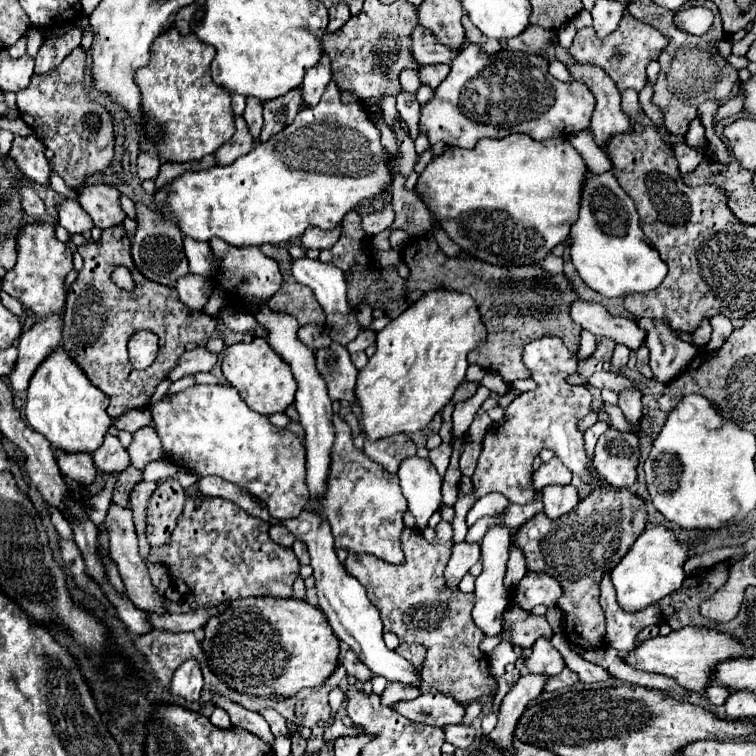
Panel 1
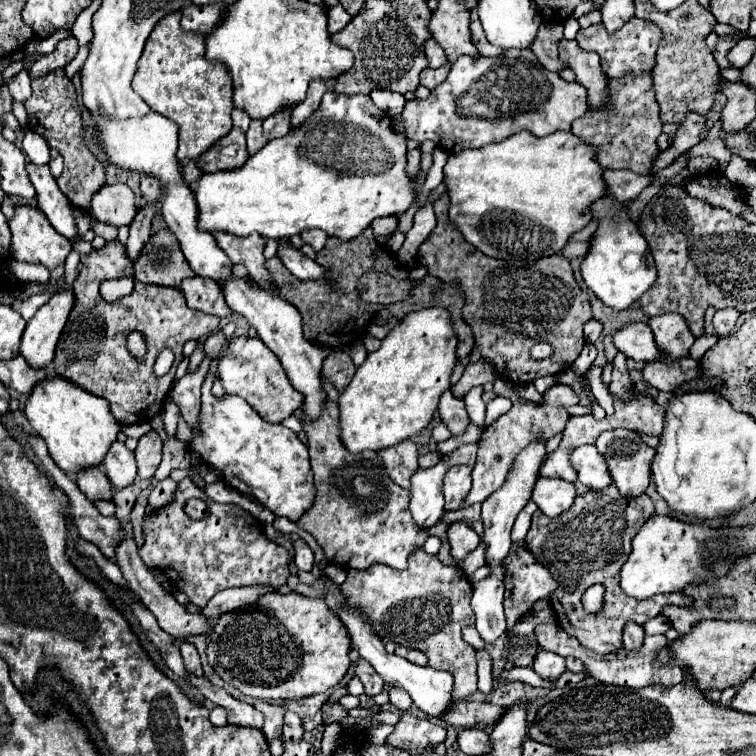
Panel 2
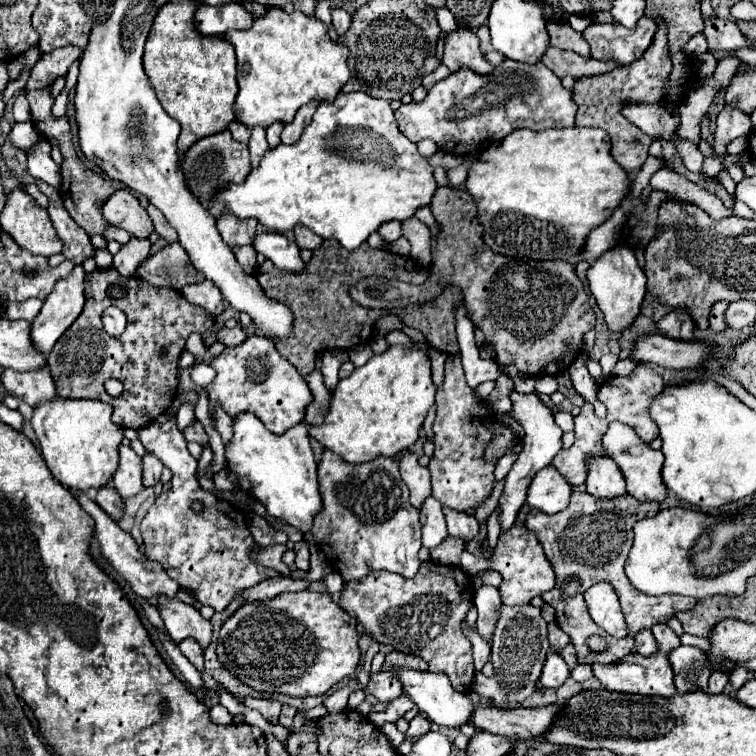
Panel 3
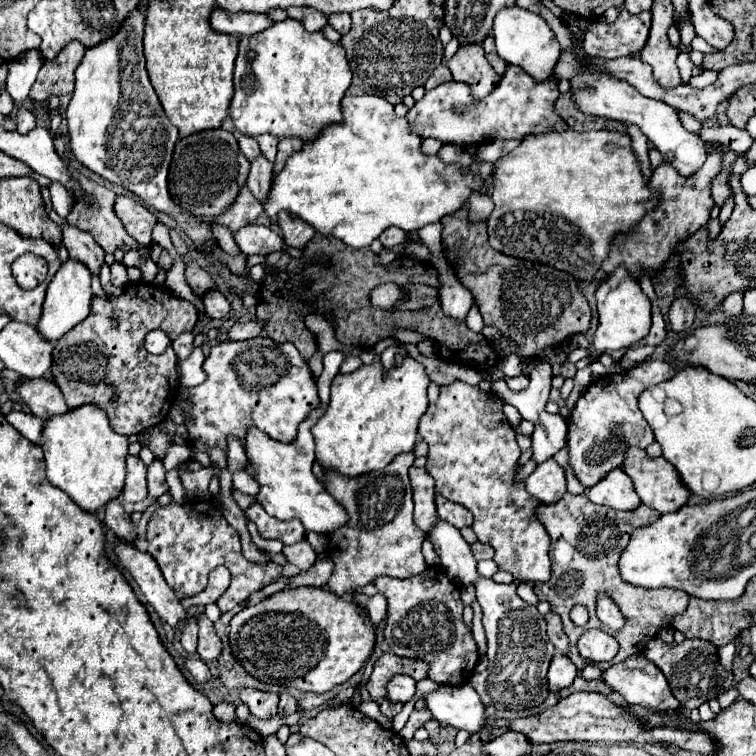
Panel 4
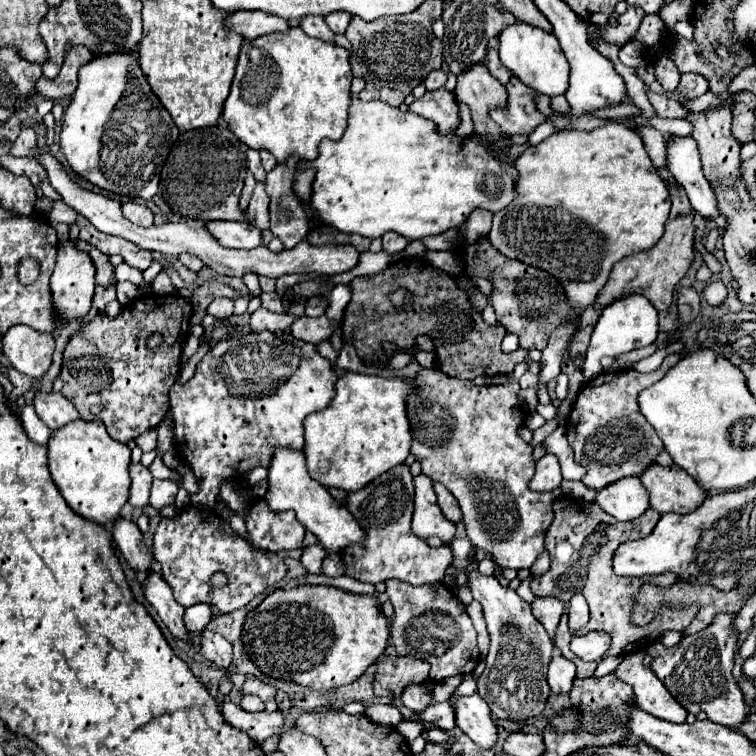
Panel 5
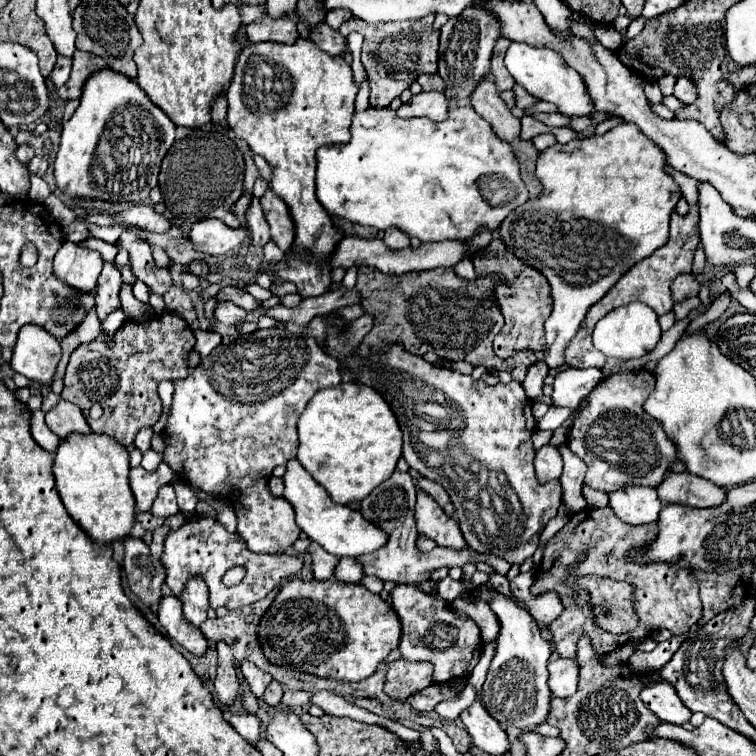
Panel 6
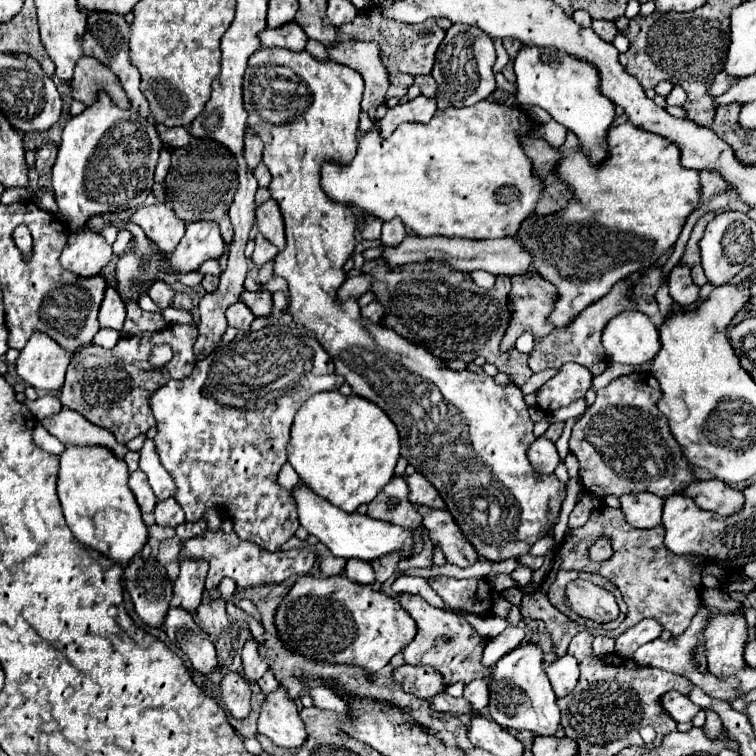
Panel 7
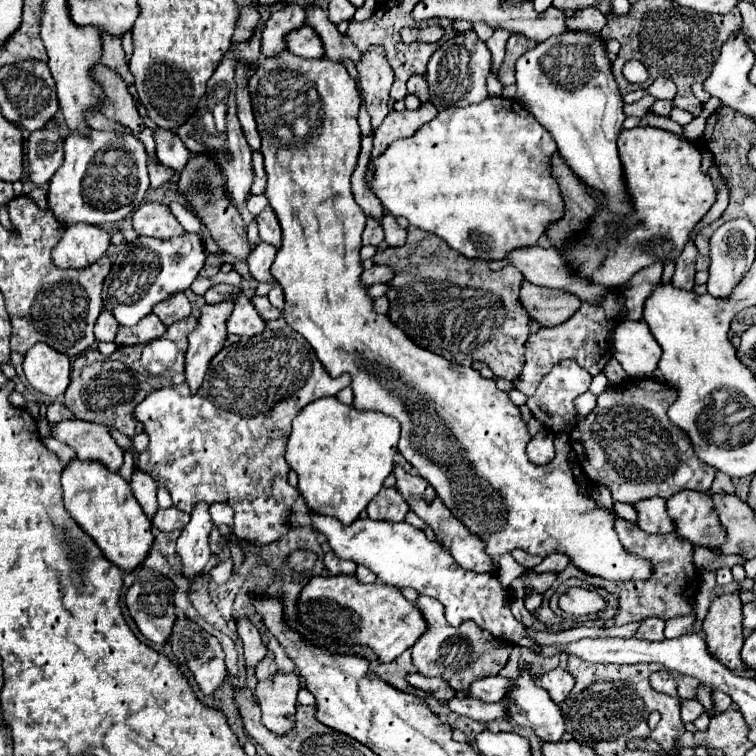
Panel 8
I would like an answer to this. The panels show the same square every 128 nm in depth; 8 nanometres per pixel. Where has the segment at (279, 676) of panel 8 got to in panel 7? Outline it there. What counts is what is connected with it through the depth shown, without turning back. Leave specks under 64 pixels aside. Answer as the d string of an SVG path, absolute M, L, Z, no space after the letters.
M282 684L276 692L266 694L258 716L258 732L282 748L298 748L306 742L306 730L298 716L296 702Z

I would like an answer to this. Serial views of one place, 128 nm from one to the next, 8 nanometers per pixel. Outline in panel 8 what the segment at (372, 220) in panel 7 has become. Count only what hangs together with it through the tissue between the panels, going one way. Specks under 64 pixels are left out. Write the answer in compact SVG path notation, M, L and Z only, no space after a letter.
M363 136L357 166L351 176L351 185L356 203L364 210L367 216L379 221L383 216L384 208L364 182L372 148L373 136Z

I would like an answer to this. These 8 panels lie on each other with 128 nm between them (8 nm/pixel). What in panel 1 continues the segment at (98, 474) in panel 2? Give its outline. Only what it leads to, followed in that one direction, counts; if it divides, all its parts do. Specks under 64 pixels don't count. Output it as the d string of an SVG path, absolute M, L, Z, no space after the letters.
M56 452L58 466L62 474L80 486L90 486L96 482L96 466L90 454L66 454L66 452Z

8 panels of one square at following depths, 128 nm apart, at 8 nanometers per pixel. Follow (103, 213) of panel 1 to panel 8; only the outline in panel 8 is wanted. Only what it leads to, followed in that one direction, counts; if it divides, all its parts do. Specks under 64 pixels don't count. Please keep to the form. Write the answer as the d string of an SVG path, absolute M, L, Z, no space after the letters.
M158 202L142 204L134 212L132 220L134 220L134 230L140 236L154 236L154 238L168 240L172 236L182 236L184 234L184 228L174 218L170 208L164 206L164 204L158 204Z

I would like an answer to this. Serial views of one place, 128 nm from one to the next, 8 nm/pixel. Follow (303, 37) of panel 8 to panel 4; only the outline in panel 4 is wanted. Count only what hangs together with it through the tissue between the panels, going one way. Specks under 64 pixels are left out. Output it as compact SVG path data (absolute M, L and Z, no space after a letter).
M216 8L210 16L210 24L216 32L222 34L238 34L238 36L254 36L274 24L268 14L256 12L224 12Z

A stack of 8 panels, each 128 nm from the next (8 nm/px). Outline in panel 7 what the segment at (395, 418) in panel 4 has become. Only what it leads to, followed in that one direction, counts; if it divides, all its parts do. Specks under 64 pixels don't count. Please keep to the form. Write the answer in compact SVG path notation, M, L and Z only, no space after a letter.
M332 390L332 392L314 394L296 412L286 452L288 452L288 462L298 472L300 480L314 494L322 496L324 500L342 508L344 512L356 512L358 506L374 500L376 494L390 482L396 460L400 458L400 436L392 420L376 404L356 394L342 396L340 392Z

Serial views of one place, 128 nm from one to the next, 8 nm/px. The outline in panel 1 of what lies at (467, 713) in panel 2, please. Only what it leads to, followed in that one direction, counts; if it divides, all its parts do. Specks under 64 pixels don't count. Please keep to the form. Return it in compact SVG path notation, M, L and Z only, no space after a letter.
M434 690L434 694L430 694L430 692L420 694L412 702L400 702L394 706L394 710L412 722L422 722L422 724L430 724L430 726L460 724L466 714L462 704L458 704L452 696L440 694L436 690Z

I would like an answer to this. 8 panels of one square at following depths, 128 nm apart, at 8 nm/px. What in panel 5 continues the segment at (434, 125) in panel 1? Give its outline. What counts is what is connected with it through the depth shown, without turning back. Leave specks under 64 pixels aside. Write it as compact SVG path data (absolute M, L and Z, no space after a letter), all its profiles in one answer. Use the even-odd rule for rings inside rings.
M516 76L510 78L508 86L508 106L490 110L492 120L502 128L506 134L530 134L536 126L540 126L546 116L536 110L534 96L536 92L522 84ZM446 88L426 92L420 100L414 100L408 106L408 110L424 116L428 120L434 120L438 124L438 132L442 132L442 134L454 130L460 124L458 104L454 100L454 94L448 92Z

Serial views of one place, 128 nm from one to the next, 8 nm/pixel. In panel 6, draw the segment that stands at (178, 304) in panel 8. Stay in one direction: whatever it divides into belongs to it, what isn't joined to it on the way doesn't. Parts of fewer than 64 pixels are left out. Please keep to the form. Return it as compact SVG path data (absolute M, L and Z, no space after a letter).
M126 230L126 232L122 232L122 236L116 244L118 244L118 248L126 248L130 252L132 274L136 278L140 278L150 288L150 292L160 294L160 296L168 292L168 288L172 284L170 272L166 268L158 268L154 264L152 250L150 250L148 242L140 240L134 232Z

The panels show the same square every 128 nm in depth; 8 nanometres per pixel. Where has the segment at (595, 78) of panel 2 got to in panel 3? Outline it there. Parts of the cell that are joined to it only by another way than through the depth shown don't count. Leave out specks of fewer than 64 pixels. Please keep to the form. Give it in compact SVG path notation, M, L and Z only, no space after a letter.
M554 22L554 34L552 34L552 46L560 50L574 50L584 58L590 58L590 46L582 38L580 32L572 30L568 22Z

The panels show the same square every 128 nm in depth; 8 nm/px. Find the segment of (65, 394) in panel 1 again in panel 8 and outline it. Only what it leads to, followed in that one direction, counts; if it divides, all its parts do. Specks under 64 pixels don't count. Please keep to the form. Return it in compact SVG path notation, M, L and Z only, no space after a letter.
M76 458L62 472L62 488L66 510L84 528L84 532L96 540L102 554L112 564L124 572L134 572L144 564L154 542L152 522L146 518L132 496L130 484L120 474L102 468L98 462L80 462Z

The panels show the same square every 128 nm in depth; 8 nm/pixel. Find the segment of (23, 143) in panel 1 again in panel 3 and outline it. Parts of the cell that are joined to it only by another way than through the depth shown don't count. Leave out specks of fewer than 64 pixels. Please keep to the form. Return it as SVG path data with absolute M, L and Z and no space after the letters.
M36 180L36 186L40 188L42 194L48 196L50 206L48 206L48 214L52 218L52 224L60 236L60 240L64 242L64 256L68 260L72 260L74 264L82 264L86 258L94 258L94 246L90 242L90 236L70 218L70 214L64 210L60 194L48 186L46 182Z

